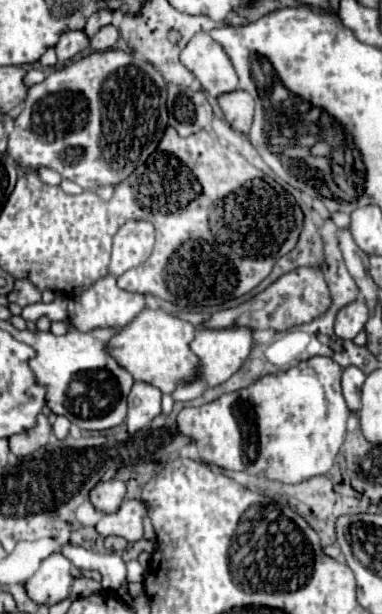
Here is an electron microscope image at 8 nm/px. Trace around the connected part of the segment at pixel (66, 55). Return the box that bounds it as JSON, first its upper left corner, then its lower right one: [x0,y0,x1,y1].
[55,30,89,62]

